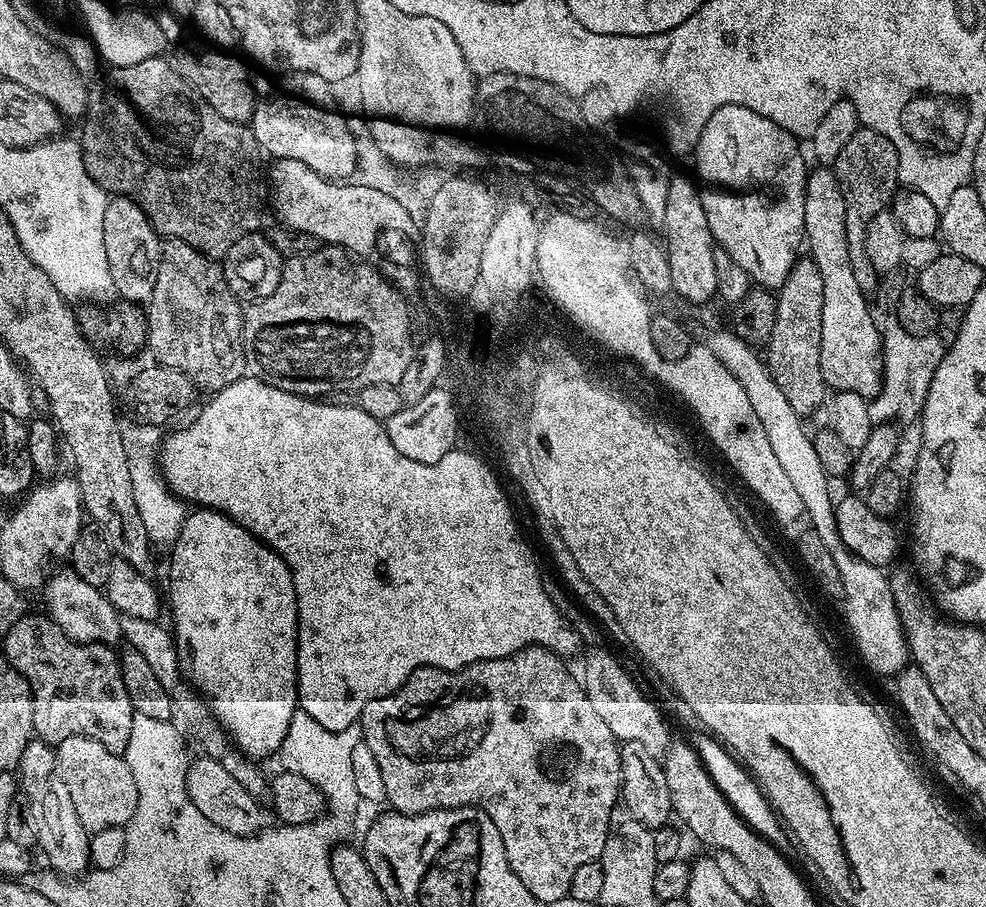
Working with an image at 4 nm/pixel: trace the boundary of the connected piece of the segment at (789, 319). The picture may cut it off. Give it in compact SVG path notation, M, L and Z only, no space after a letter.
M811 258L797 259L786 282L778 289L776 317L772 337L766 351L766 363L778 390L786 394L790 406L794 406L801 418L808 418L811 412L820 408L824 400L826 385L820 355L822 354L822 274Z

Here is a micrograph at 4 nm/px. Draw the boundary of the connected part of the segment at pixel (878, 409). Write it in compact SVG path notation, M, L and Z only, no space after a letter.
M894 316L883 321L881 329L883 342L884 380L880 394L868 403L868 413L872 424L889 424L902 422L915 423L924 408L926 394L933 380L934 370L944 357L946 346L935 333L930 335L910 334L902 328Z

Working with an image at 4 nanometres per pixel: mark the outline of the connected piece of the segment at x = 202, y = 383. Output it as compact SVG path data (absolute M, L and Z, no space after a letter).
M165 239L163 241L160 258L156 261L156 277L154 278L154 290L152 297L146 302L146 319L148 321L148 334L146 337L147 351L152 351L151 359L155 363L178 370L182 374L186 374L186 378L190 378L190 382L196 385L201 393L215 394L221 392L226 386L230 386L234 382L245 379L246 369L244 366L244 313L241 301L228 288L228 283L224 277L224 269L213 257L203 256L198 250L194 250L194 246L190 246L181 240Z

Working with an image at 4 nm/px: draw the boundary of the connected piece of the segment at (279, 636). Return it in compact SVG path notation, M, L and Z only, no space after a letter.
M197 507L195 510L189 511L187 515L185 515L184 525L180 531L180 536L175 544L171 545L170 552L172 552L172 561L168 564L168 598L166 594L166 604L168 600L169 606L172 607L172 624L170 623L170 628L174 633L176 651L180 653L182 668L186 673L187 679L197 692L207 697L210 701L212 713L216 715L218 722L223 726L224 731L228 733L229 740L231 740L245 756L251 756L252 759L257 762L264 762L264 759L266 759L267 756L275 757L277 753L279 753L282 742L286 738L286 730L290 730L290 718L294 718L294 714L298 711L298 701L296 698L296 619L298 618L298 610L296 609L296 587L292 581L292 571L288 569L284 559L281 558L273 548L267 548L267 546L261 544L255 536L251 536L241 524L236 524L231 518L224 515L224 513L215 512L212 508Z

